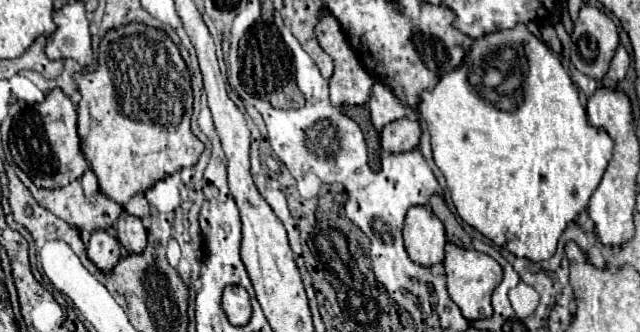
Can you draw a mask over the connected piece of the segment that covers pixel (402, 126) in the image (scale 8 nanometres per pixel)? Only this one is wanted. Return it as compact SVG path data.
M394 120L390 124L386 124L380 132L380 140L382 140L382 148L390 154L400 154L400 152L410 152L418 146L422 136L420 124L412 122L412 120Z

